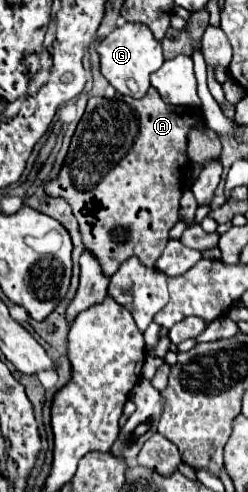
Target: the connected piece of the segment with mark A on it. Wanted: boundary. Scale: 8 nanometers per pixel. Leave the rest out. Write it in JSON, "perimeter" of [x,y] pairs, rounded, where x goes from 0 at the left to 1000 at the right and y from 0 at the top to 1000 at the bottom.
{"perimeter":[[[613,177],[581,201],[500,193],[468,193],[460,201],[355,201],[347,230],[306,258],[234,368],[202,368],[185,376],[185,392],[210,400],[258,400],[290,417],[323,453],[339,498],[395,522],[427,559],[468,555],[476,543],[532,518],[548,518],[589,543],[645,526],[645,514],[677,494],[677,474],[718,449],[734,380],[774,335],[750,315],[758,270],[815,254],[823,238],[806,222],[677,213]]]}

